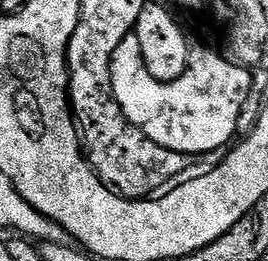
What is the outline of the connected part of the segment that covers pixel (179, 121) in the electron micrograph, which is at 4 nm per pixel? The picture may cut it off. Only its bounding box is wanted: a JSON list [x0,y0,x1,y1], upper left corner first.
[111,29,249,154]

